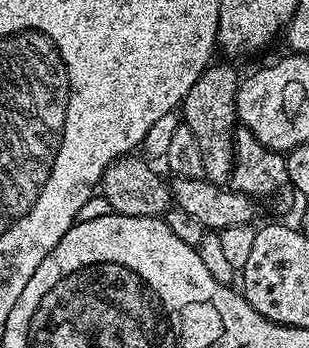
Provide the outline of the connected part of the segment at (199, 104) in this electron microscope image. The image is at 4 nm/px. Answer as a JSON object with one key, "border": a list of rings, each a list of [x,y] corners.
{"border":[[[210,63],[209,67],[187,90],[183,101],[183,122],[199,142],[203,154],[204,179],[213,184],[228,185],[233,178],[233,133],[238,127],[237,90],[239,75],[227,64]]]}

